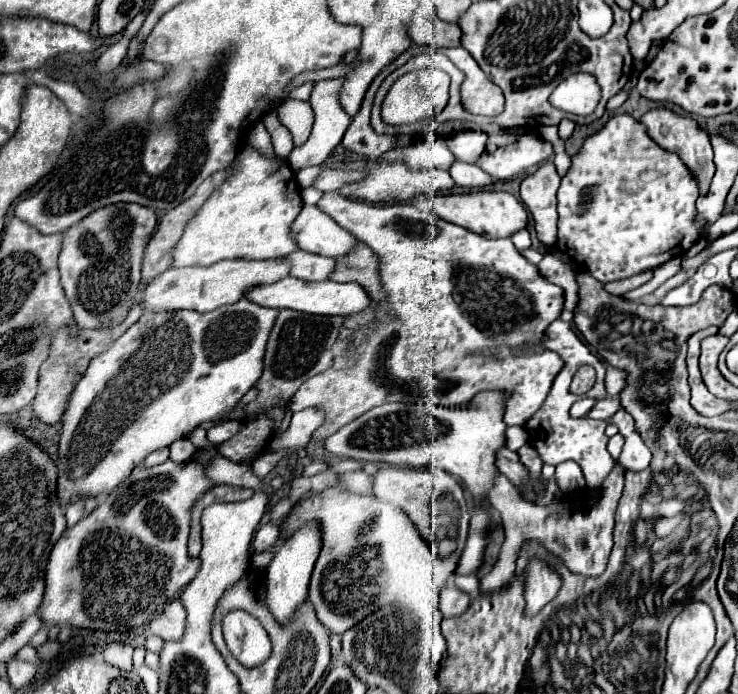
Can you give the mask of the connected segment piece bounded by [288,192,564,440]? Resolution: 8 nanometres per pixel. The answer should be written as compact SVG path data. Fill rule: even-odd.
M326 192L318 202L318 208L378 254L380 276L386 288L384 308L390 318L378 318L380 324L364 344L352 344L346 348L334 358L332 368L306 380L298 388L298 394L288 402L290 410L310 406L324 408L326 424L314 432L312 440L326 440L330 434L378 404L424 402L430 396L434 404L458 406L470 402L480 390L506 390L510 392L504 412L504 422L508 426L526 424L538 412L552 388L554 376L564 368L564 360L544 346L542 352L534 352L534 346L540 346L546 328L560 316L564 308L564 290L548 282L538 272L538 266L530 264L520 252L516 252L512 240L476 236L474 232L440 220L434 214L424 214L418 206L406 202L392 206L364 206L364 202L346 200L336 192ZM354 346L358 352L356 358L352 356ZM508 350L514 350L512 356L518 356L518 362L500 364L506 360ZM482 354L484 372L482 376L474 376L474 360L480 360L482 364Z

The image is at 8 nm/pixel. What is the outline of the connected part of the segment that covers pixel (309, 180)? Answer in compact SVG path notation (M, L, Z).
M319 166L306 167L297 172L296 180L302 188L310 187L320 172L321 167Z

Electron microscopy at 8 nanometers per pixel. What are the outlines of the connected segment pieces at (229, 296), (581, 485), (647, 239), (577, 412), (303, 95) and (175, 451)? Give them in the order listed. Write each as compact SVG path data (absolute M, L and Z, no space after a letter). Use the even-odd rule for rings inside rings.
M282 258L270 260L222 260L206 268L168 268L158 274L144 290L146 310L196 310L210 312L224 304L238 302L250 288L272 284L290 274L290 262Z
M572 460L556 466L555 480L560 490L564 490L564 492L568 492L568 490L584 490L586 488L582 468Z
M616 114L600 132L584 142L584 148L576 156L572 156L572 168L562 178L562 186L557 192L556 248L584 266L602 284L630 278L644 270L652 270L674 256L684 256L698 240L700 224L694 208L696 198L698 190L694 188L694 180L686 176L682 160L670 152L662 152L662 148L646 136L642 122L628 114Z
M586 398L586 399L577 401L571 407L570 415L573 418L580 418L580 417L587 416L588 412L592 409L596 401L597 400L595 398Z
M304 82L302 86L294 88L294 90L288 94L288 98L294 98L294 100L308 100L308 98L310 98L310 92L312 92L312 86L314 86L314 82Z
M182 438L169 446L169 452L170 460L184 462L184 460L190 460L194 456L195 447L187 438Z

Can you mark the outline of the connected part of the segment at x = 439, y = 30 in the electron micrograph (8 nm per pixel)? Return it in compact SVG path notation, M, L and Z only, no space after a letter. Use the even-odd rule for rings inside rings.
M438 18L414 20L410 24L410 38L414 44L426 44L432 48L456 48L462 38L462 32L456 32L458 28L458 24L442 22Z

